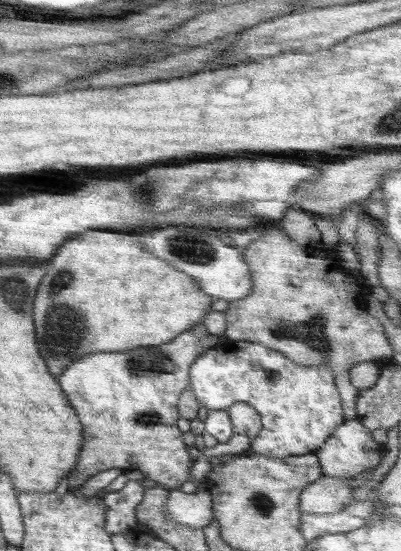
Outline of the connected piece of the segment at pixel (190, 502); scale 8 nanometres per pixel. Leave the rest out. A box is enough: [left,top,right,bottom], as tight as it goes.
[163,483,215,530]

